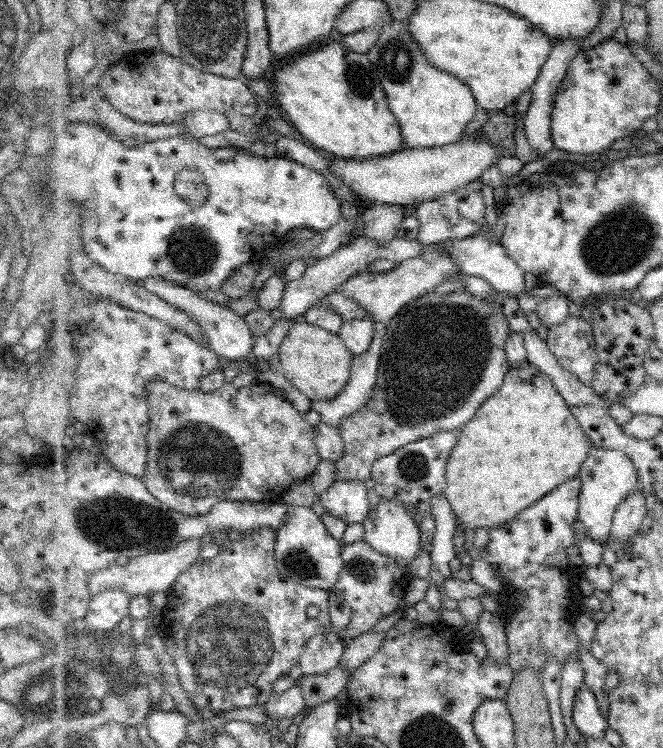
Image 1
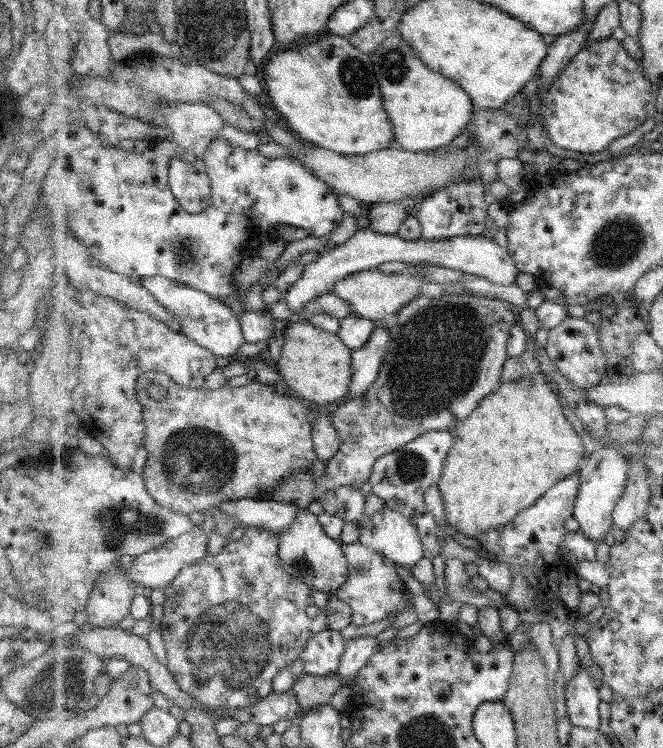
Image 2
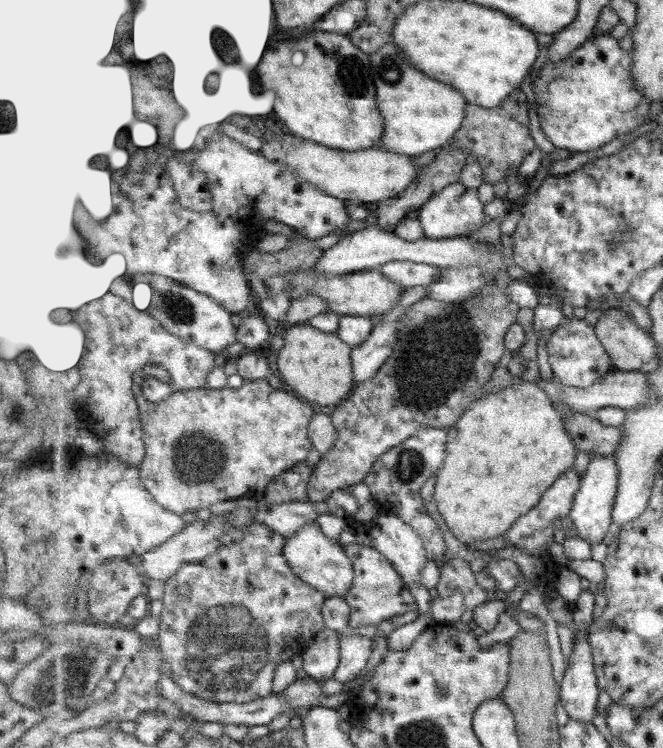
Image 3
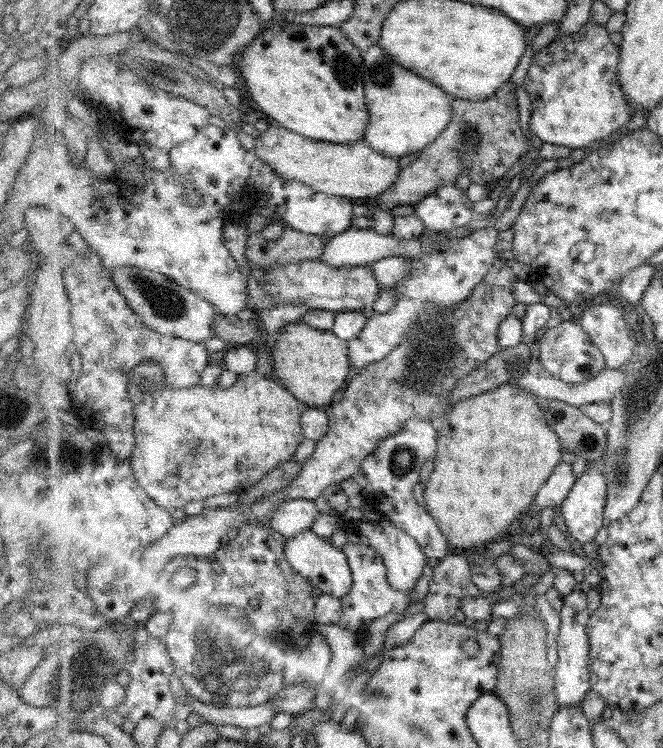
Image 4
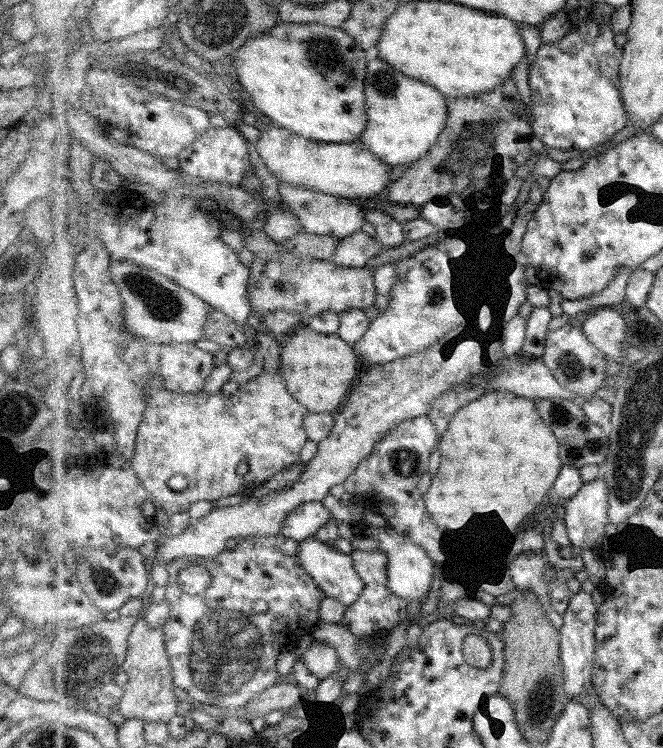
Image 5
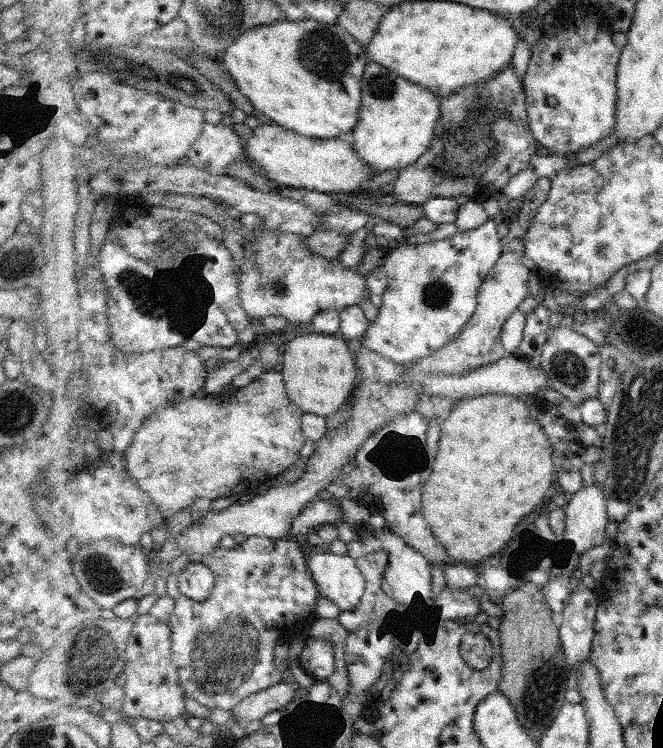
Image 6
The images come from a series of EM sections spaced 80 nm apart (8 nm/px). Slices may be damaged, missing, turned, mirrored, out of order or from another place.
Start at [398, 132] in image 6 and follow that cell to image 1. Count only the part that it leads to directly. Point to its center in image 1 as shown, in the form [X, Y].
[434, 108]

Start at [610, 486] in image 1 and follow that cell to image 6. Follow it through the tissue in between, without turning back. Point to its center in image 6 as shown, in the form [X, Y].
[587, 514]

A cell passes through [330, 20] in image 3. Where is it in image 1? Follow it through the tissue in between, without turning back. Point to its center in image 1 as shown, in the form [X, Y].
[364, 13]

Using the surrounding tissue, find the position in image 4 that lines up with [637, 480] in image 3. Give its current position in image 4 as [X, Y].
[631, 477]

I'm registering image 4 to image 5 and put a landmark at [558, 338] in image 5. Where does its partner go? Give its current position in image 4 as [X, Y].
[552, 335]

